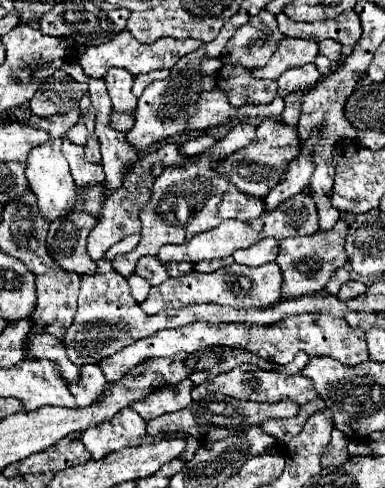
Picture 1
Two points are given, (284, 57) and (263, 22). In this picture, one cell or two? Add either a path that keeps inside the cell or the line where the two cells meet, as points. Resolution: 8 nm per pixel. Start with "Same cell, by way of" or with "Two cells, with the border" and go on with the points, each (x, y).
Two cells, with the border (249, 68), (264, 67), (276, 52), (276, 49), (278, 49), (282, 39), (285, 38)

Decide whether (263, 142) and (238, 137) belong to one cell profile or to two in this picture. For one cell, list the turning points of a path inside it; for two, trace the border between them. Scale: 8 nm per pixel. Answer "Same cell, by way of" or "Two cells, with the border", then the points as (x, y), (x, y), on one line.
Two cells, with the border (256, 128), (254, 140), (247, 147), (236, 151), (230, 157), (225, 158), (218, 166), (215, 166), (217, 171)

